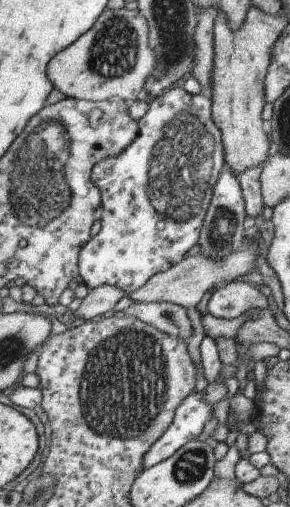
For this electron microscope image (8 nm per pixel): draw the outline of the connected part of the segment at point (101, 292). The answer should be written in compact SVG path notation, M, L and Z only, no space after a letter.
M100 285L89 289L87 295L81 300L80 306L73 314L80 322L87 321L92 316L102 316L104 312L112 310L114 304L125 295L117 286Z

